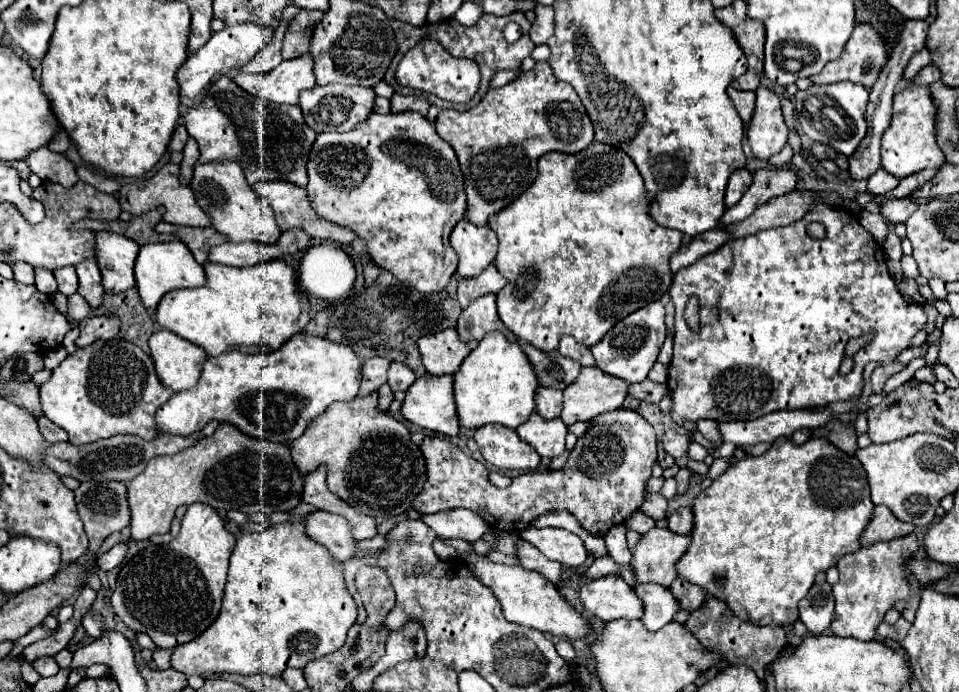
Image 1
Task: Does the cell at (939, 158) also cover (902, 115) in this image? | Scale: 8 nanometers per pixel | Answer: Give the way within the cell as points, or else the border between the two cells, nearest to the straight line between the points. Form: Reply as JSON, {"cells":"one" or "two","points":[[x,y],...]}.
{"cells":"one","points":[[912,145]]}

